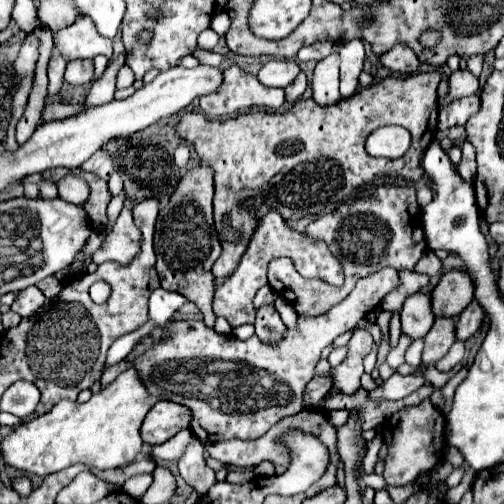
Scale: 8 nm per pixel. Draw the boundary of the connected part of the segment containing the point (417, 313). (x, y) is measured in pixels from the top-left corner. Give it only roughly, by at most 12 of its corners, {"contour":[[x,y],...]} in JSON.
{"contour":[[430,294],[408,296],[402,332],[424,338],[434,324]]}

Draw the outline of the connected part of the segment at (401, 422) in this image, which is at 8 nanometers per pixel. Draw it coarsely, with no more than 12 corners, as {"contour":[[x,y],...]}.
{"contour":[[424,400],[384,422],[390,486],[434,468],[444,414]]}

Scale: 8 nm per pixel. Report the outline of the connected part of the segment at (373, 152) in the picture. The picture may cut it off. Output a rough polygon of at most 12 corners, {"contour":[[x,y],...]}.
{"contour":[[382,126],[366,138],[374,158],[400,158],[410,148],[410,132]]}

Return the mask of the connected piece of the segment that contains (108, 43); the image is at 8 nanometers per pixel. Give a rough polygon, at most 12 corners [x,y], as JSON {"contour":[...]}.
{"contour":[[92,18],[54,32],[68,62],[112,56],[112,40],[98,34]]}

